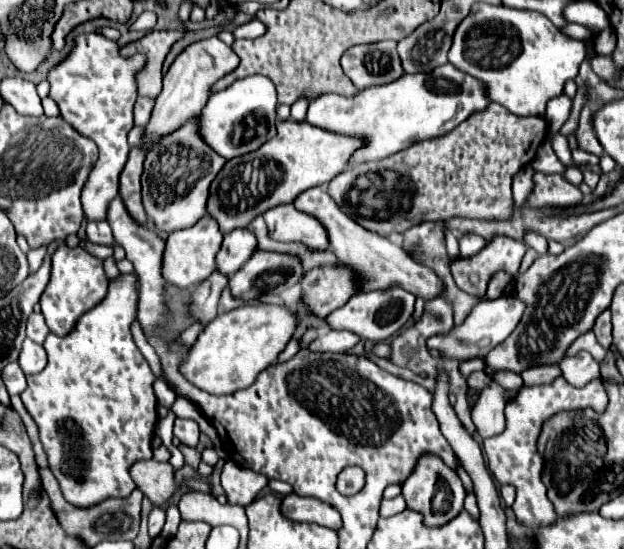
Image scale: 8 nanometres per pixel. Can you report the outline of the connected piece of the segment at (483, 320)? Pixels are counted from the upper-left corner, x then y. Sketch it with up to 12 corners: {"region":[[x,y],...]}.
{"region":[[513,295],[483,301],[463,325],[429,337],[449,357],[485,357],[521,321]]}

